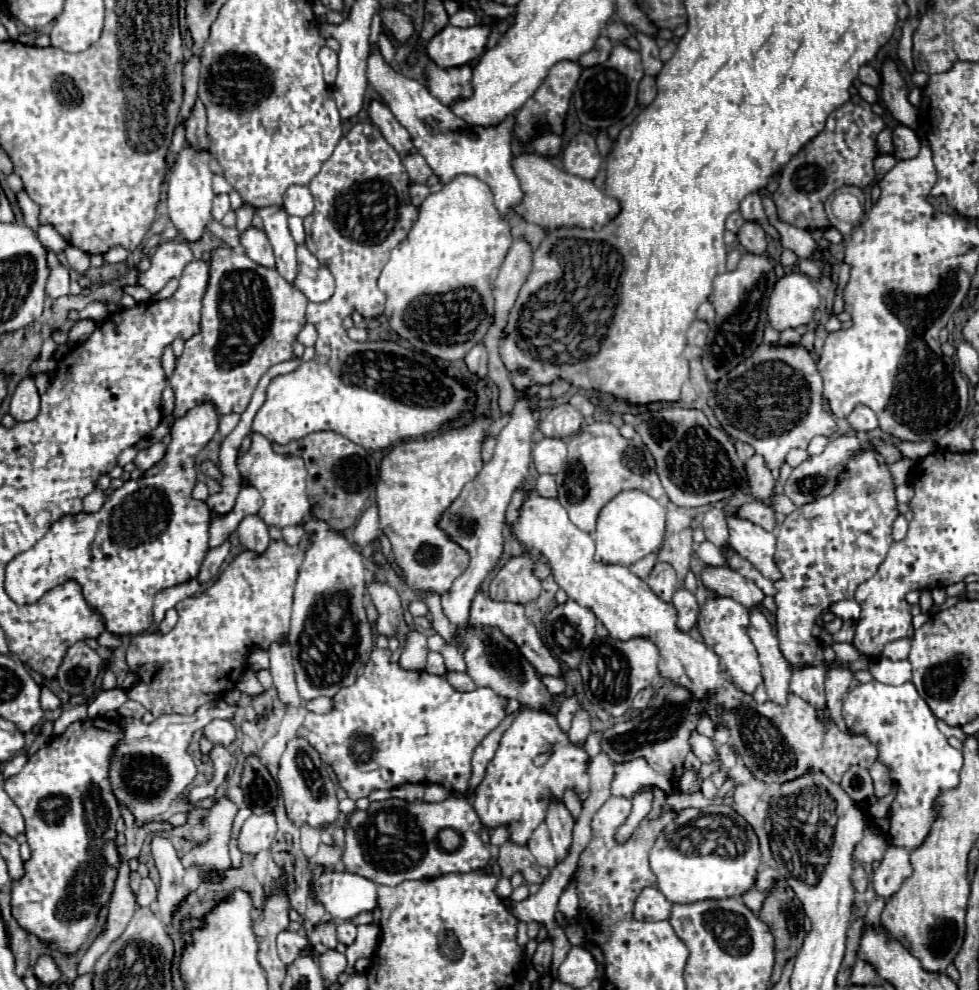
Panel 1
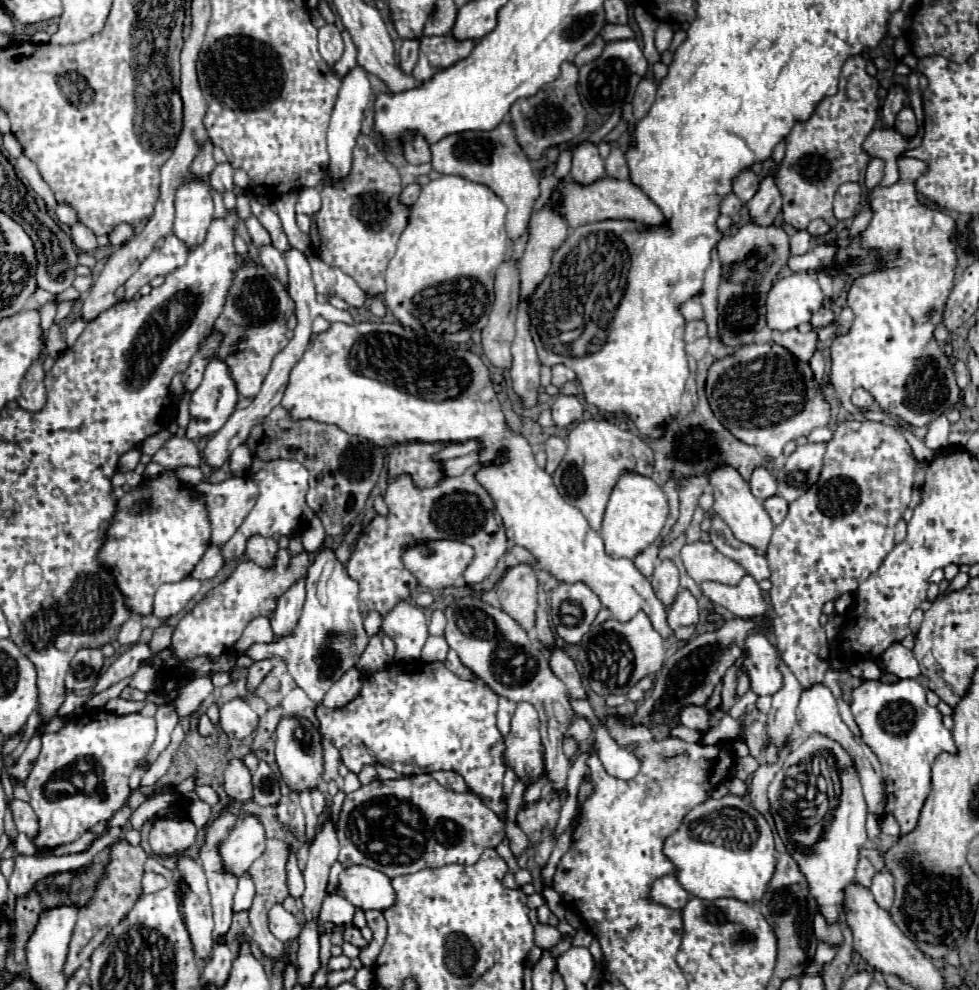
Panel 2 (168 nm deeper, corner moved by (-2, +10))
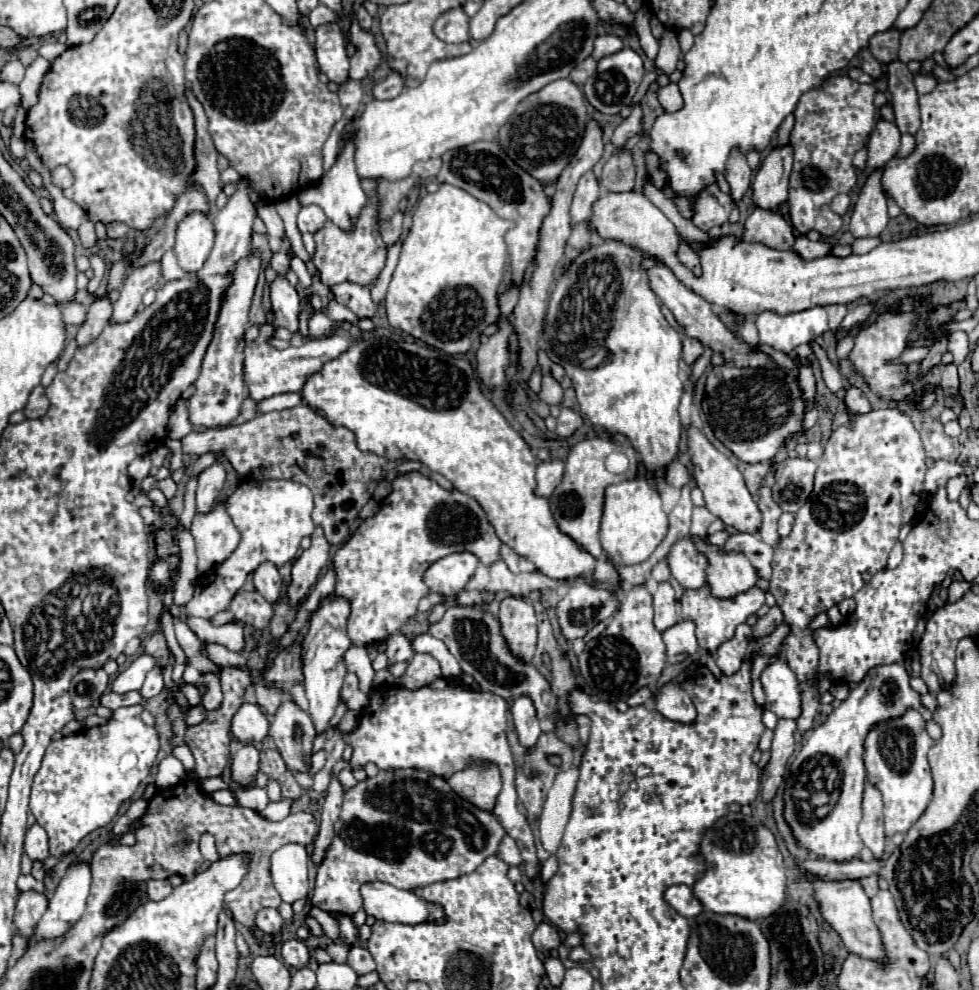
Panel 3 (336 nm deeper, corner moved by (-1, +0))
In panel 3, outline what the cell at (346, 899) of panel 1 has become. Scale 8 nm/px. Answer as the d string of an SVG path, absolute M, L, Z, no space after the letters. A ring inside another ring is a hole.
M369 882L361 886L363 910L375 920L383 922L401 922L401 924L419 924L425 920L443 922L441 906L429 904L417 898L409 890L399 890L385 882Z

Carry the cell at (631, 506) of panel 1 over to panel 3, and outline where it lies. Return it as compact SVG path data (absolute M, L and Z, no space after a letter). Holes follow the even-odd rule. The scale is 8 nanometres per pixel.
M633 478L609 486L605 490L605 508L601 520L601 546L615 566L641 564L661 544L667 534L667 514L663 512L661 498L645 478Z

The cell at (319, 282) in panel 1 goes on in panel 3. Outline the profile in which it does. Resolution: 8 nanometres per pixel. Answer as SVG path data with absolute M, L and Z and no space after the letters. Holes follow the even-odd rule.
M343 282L343 284L331 286L331 294L333 294L335 302L353 310L359 318L371 318L377 310L377 306L371 302L369 288L365 288L365 286Z

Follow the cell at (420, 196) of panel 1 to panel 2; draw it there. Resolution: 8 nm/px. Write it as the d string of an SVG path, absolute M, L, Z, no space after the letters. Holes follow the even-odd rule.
M408 184L408 186L402 190L402 194L400 194L400 202L402 202L404 206L412 206L412 204L416 202L418 194L420 194L420 186L418 186L418 184Z

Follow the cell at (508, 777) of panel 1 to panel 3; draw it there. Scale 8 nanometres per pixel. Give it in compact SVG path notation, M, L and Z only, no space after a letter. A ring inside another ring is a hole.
M519 698L511 706L511 716L513 716L513 724L515 724L519 744L525 750L533 750L539 736L541 736L541 728L537 722L535 710L533 710L533 702L529 702L529 698Z

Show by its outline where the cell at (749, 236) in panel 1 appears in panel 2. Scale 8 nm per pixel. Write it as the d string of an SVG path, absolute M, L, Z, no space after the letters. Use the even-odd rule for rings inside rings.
M774 176L760 180L758 192L748 200L748 210L752 222L760 226L770 226L782 208L782 194L774 182Z

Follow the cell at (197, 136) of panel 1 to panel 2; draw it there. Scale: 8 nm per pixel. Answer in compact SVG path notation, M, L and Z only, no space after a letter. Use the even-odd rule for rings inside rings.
M206 142L206 144L200 148L196 160L192 162L192 172L194 172L194 176L202 176L202 180L208 182L210 172L214 170L214 166L216 166L216 162L214 162L214 158L212 158L212 144Z

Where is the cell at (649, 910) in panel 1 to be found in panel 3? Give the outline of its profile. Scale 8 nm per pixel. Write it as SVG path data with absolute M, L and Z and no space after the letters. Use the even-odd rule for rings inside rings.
M683 884L669 886L665 890L665 902L671 908L675 908L681 916L685 916L685 918L693 918L693 916L697 916L703 910L701 902L697 902L697 898L693 898L691 888L683 886Z

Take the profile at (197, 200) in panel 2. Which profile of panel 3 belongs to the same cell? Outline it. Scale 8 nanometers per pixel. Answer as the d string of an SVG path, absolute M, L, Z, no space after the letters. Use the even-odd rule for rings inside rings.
M203 212L187 214L177 224L177 240L173 246L179 266L185 272L199 270L213 248L213 238L215 238L215 230L207 214Z

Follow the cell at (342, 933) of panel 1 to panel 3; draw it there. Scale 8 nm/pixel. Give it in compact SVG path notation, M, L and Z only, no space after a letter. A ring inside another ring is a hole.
M353 944L349 948L349 960L347 964L357 972L357 974L367 974L371 970L375 970L375 962L373 962L373 956L369 954L367 948L361 948L357 944Z

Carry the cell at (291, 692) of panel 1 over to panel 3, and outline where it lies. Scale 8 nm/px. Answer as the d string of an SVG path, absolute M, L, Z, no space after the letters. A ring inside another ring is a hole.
M319 526L311 534L311 540L311 548L297 558L291 570L291 584L287 590L287 604L291 608L297 608L301 604L309 588L317 582L317 576L329 558L329 544L325 542L325 536L321 534Z

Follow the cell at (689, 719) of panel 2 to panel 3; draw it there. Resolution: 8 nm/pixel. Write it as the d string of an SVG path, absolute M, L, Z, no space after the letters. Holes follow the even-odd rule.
M673 682L661 688L661 692L655 698L655 704L657 704L657 712L663 714L667 720L681 722L681 724L693 724L697 718L695 706L689 694L685 690L677 690Z

